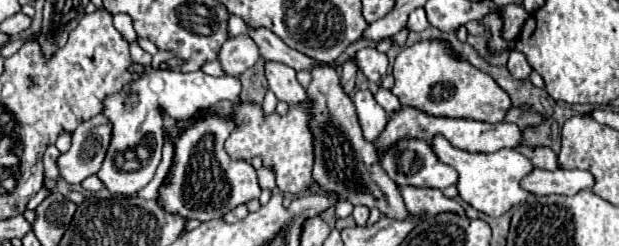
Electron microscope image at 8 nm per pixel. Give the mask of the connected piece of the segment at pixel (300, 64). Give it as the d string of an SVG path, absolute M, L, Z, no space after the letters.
M249 28L249 36L255 40L255 44L261 48L261 56L265 60L275 60L283 62L295 70L311 70L315 64L313 58L307 58L305 54L299 54L297 50L289 48L279 36L275 36L267 28Z

